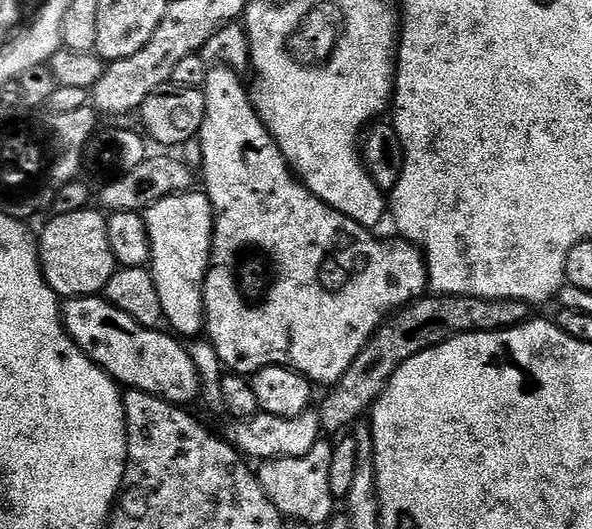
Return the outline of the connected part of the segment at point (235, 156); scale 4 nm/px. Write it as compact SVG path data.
M215 64L208 71L208 79L202 84L201 88L204 99L206 100L206 106L204 107L204 123L202 124L201 131L199 131L197 135L196 141L197 144L202 144L202 173L200 169L200 177L201 180L202 177L206 180L204 192L214 208L214 238L212 239L212 251L210 252L210 269L206 272L206 282L204 283L204 311L206 312L204 333L210 344L216 347L216 355L220 355L223 366L225 366L229 372L239 375L253 375L257 373L258 370L268 367L269 365L289 365L290 368L295 369L298 373L303 373L311 383L318 384L319 381L320 384L330 387L339 381L344 375L344 371L348 371L348 367L352 367L352 359L356 359L356 355L360 355L360 351L368 343L370 336L382 326L383 321L387 320L387 318L389 318L395 311L409 305L411 301L423 296L423 294L427 292L428 278L426 276L426 255L418 248L418 246L413 245L411 241L405 239L397 239L398 241L394 242L381 241L380 238L374 237L378 235L375 235L371 230L366 229L363 225L356 223L352 219L348 219L344 214L340 211L336 211L332 206L325 205L315 193L311 193L310 190L302 184L301 180L295 176L290 166L287 165L286 156L282 154L280 147L274 142L274 137L264 127L261 117L258 116L257 109L254 108L251 90L249 88L246 90L246 85L242 80L243 78L236 70L230 69L226 65Z

